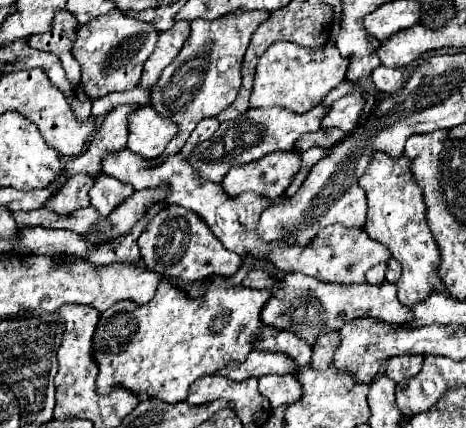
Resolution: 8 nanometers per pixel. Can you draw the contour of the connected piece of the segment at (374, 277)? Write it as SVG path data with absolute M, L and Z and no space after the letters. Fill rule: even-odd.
M379 264L379 266L373 266L371 270L367 270L366 282L371 285L379 285L385 281L385 270L387 270L387 264Z

